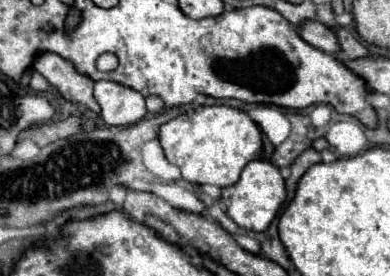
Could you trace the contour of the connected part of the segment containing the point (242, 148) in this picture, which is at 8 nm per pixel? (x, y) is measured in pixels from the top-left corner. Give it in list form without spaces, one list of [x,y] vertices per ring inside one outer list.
[[[226,104],[209,105],[191,115],[171,119],[169,123],[161,125],[159,141],[165,157],[177,165],[183,179],[193,185],[235,185],[243,167],[255,159],[261,159],[263,151],[263,135],[259,125],[245,111]]]

